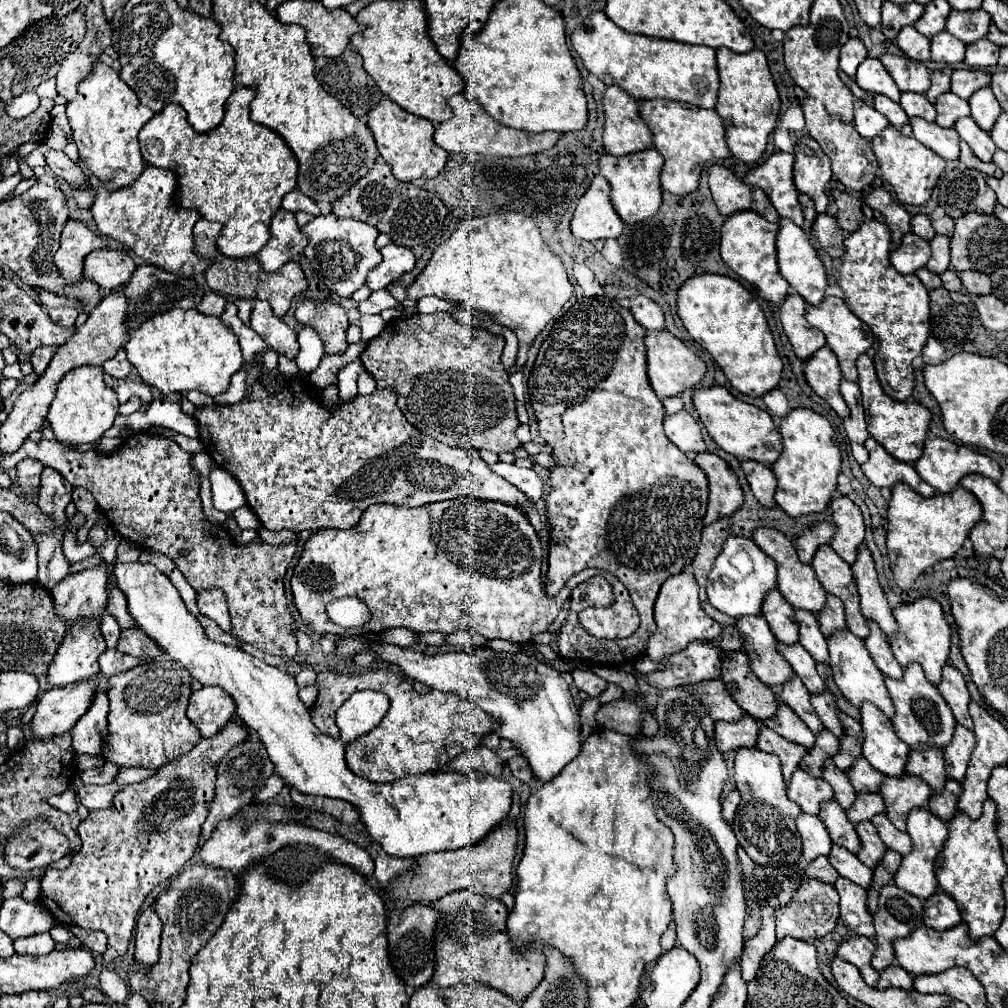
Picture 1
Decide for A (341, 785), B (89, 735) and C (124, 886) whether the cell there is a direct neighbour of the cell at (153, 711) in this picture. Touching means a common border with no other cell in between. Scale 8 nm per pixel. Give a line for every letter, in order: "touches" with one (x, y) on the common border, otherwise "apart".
A: touches (178, 663)
B: touches (106, 722)
C: touches (179, 755)

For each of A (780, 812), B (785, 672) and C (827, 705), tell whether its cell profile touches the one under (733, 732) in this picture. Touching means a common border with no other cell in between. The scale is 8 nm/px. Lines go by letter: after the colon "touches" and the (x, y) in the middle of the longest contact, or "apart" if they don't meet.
A: touches (745, 747)
B: apart
C: apart

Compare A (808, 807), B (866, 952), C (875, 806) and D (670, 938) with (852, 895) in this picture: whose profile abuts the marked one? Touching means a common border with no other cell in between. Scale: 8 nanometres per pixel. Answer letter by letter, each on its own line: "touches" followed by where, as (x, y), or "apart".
A: apart
B: touches (862, 935)
C: apart
D: apart

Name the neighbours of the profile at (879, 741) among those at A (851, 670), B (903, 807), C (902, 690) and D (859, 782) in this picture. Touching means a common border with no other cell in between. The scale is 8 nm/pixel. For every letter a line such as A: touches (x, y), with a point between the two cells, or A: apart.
A: touches (877, 708)
B: touches (895, 777)
C: touches (898, 735)
D: touches (873, 767)

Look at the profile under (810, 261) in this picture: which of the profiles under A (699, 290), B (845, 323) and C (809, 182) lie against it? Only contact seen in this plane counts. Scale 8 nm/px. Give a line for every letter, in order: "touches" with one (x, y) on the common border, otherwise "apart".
A: apart
B: touches (819, 303)
C: apart

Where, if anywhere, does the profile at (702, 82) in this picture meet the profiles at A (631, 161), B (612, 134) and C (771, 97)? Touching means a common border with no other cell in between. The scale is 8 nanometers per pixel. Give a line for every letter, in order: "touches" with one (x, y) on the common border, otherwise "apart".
A: apart
B: touches (625, 90)
C: touches (718, 77)

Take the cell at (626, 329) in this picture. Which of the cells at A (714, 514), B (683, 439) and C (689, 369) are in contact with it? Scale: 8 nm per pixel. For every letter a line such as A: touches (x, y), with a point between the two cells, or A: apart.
A: touches (708, 487)
B: touches (671, 441)
C: touches (646, 370)

